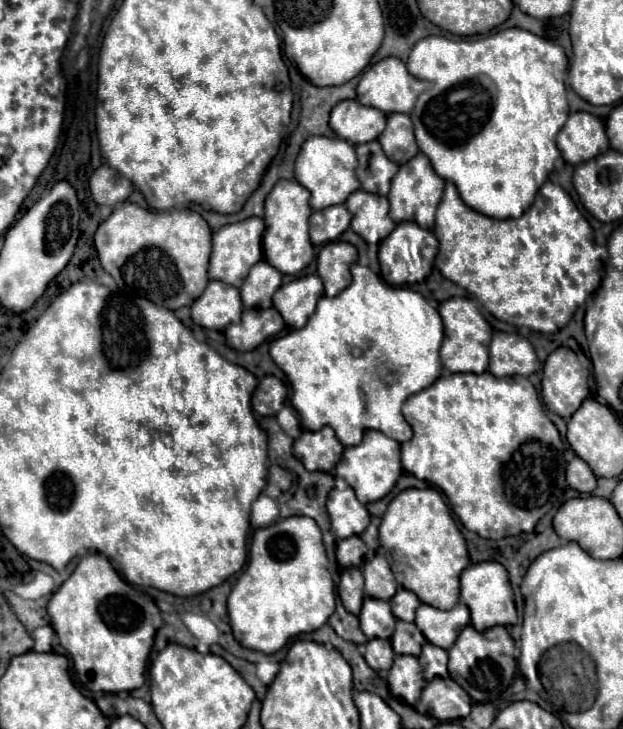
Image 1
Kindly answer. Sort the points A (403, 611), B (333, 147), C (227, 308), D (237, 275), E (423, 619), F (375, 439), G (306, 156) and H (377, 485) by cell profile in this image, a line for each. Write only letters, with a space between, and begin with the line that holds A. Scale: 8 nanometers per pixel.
A
B G
C
D
E
F H

